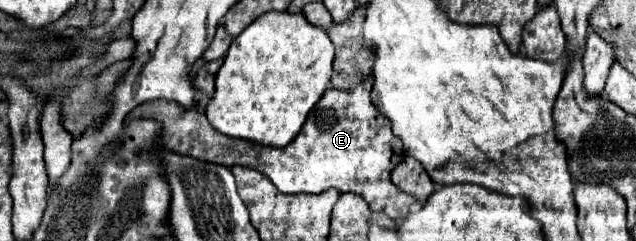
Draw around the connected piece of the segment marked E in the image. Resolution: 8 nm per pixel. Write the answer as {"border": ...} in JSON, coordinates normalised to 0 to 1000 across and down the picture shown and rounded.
{"border":[[[577,324],[574,340],[564,349],[564,365],[558,365],[549,390],[524,390],[520,373],[511,373],[511,390],[505,398],[505,415],[495,432],[495,448],[486,465],[473,548],[467,556],[467,573],[448,606],[448,614],[426,614],[426,606],[410,606],[401,589],[388,589],[388,581],[366,581],[357,573],[363,598],[360,606],[322,606],[316,581],[310,581],[310,539],[335,539],[325,506],[325,490],[319,473],[313,473],[307,448],[300,448],[294,473],[297,481],[285,481],[281,498],[275,498],[275,531],[259,531],[259,614],[272,622],[278,639],[294,639],[294,647],[307,647],[313,664],[325,664],[325,672],[341,672],[351,680],[357,697],[379,680],[379,689],[392,689],[407,705],[410,722],[417,722],[439,797],[445,805],[502,805],[511,797],[517,780],[530,780],[533,797],[558,797],[564,805],[583,871],[590,880],[605,880],[615,905],[624,905],[631,888],[643,880],[643,855],[653,838],[653,822],[646,805],[637,805],[634,788],[627,788],[618,755],[612,718],[619,697],[619,664],[615,656],[624,647],[621,635],[634,635],[634,593],[615,548],[615,506],[596,473],[596,456],[583,432],[580,382],[586,357],[586,324]]]}

